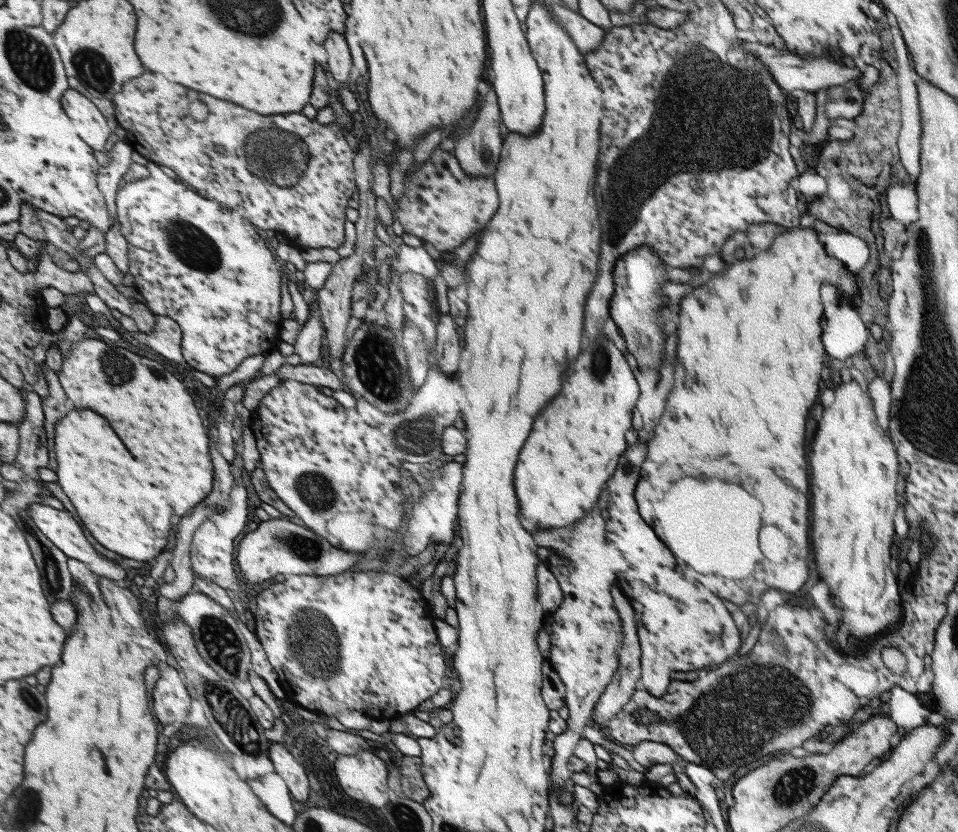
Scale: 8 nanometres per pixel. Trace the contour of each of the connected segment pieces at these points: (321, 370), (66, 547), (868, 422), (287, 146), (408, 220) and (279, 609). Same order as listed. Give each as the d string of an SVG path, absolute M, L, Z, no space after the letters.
M285 363L277 372L283 380L297 380L306 384L313 384L317 387L326 386L335 390L347 390L346 382L343 382L329 367L320 367L307 364Z
M40 502L33 504L29 512L32 512L32 516L34 516L38 527L42 528L42 530L46 532L46 536L48 536L50 540L54 540L54 542L60 546L60 549L70 556L70 559L80 560L90 565L92 572L96 572L101 578L108 578L124 584L124 578L128 578L128 572L126 572L122 566L118 566L118 563L114 562L114 564L112 564L112 560L104 558L104 556L92 546L92 542L88 540L88 536L84 534L84 528L80 526L80 522L74 518L74 515L70 514L70 511L58 510L58 508L52 508L52 506L46 506L46 504Z
M846 382L838 386L834 390L836 394L834 403L831 406L824 407L824 416L820 420L816 438L812 442L810 454L812 456L812 544L816 544L816 566L820 572L820 578L830 586L832 598L836 602L836 606L840 608L840 616L842 616L842 626L848 626L852 636L870 636L876 634L880 630L887 630L893 627L902 617L902 606L900 606L900 595L898 592L898 582L894 576L894 570L890 570L890 562L895 562L894 556L890 556L890 544L892 544L892 536L894 536L894 516L898 510L898 454L896 454L895 444L890 440L891 434L888 434L877 421L874 410L874 403L868 394L867 389L863 389L858 382Z
M148 72L144 74L140 80L132 80L126 84L126 90L122 94L116 95L116 99L113 102L116 108L116 116L118 122L122 122L122 126L128 129L128 132L135 137L135 144L142 152L141 148L146 148L146 154L152 154L148 156L150 160L158 162L158 164L164 164L164 166L170 166L174 168L176 172L180 172L180 176L184 178L189 186L194 186L202 192L206 192L208 196L220 200L222 204L230 206L230 208L236 208L236 210L244 210L244 216L256 223L259 228L265 230L273 230L278 235L284 234L299 249L305 247L310 248L340 248L344 242L346 242L346 222L348 222L348 207L350 206L350 200L354 198L356 190L359 190L359 181L356 168L357 152L354 152L352 144L348 142L344 130L338 126L338 124L324 125L320 124L318 120L308 118L303 113L290 113L282 114L282 116L264 116L264 114L258 114L258 112L252 112L240 104L232 104L228 100L218 100L216 96L208 96L204 92L196 92L190 88L190 104L182 104L182 92L184 92L186 86L182 84L176 84L176 82L170 82L170 78L165 77L165 74L156 74L156 72Z
M437 148L423 164L413 161L411 168L405 172L403 181L405 194L402 194L398 201L394 199L398 220L406 233L413 234L424 242L430 242L440 252L454 251L468 239L474 238L476 232L484 228L498 210L498 192L494 180L484 176L471 176L458 164L458 158L454 158L454 154L442 148Z
M379 570L346 572L346 574L340 574L340 576L286 575L285 577L285 582L277 582L277 584L270 586L258 595L258 608L255 618L257 620L257 635L260 636L260 641L268 654L271 664L276 668L287 699L318 715L336 716L338 712L359 710L369 718L386 720L394 714L413 713L422 702L430 700L442 686L445 686L446 660L444 660L444 654L442 654L442 646L436 638L432 618L426 618L426 600L422 598L422 594L418 590L414 590L408 580Z

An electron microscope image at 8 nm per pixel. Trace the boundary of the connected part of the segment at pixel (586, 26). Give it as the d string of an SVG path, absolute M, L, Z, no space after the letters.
M564 7L550 8L550 10L583 55L596 50L601 45L605 37L605 30L586 20L578 11Z

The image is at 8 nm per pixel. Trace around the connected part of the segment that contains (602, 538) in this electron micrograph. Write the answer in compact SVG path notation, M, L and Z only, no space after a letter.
M597 503L597 508L593 508L586 516L583 516L575 526L566 528L537 528L529 520L522 518L522 523L530 532L534 534L534 539L538 542L548 570L554 574L561 591L563 599L560 607L547 614L543 621L543 628L550 634L552 647L550 649L550 658L554 670L560 675L560 679L566 686L566 704L570 710L568 717L567 730L562 734L553 736L555 750L555 766L551 771L554 776L554 787L565 788L566 780L570 779L573 772L568 768L568 760L574 756L575 746L584 737L584 728L589 726L590 720L593 720L593 710L600 696L607 691L608 685L612 682L612 676L619 667L619 650L622 648L625 637L622 630L622 621L616 612L615 600L612 598L612 588L618 586L618 578L622 576L624 570L628 570L628 562L624 562L624 552L614 550L610 544L607 544L607 510L602 509L602 504Z

